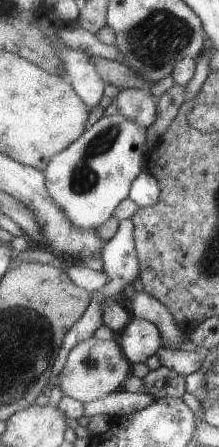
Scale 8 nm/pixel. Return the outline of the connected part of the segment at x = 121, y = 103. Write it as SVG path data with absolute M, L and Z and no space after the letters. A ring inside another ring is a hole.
M124 88L116 99L118 110L130 121L136 121L140 127L148 129L158 121L159 103L149 89Z

